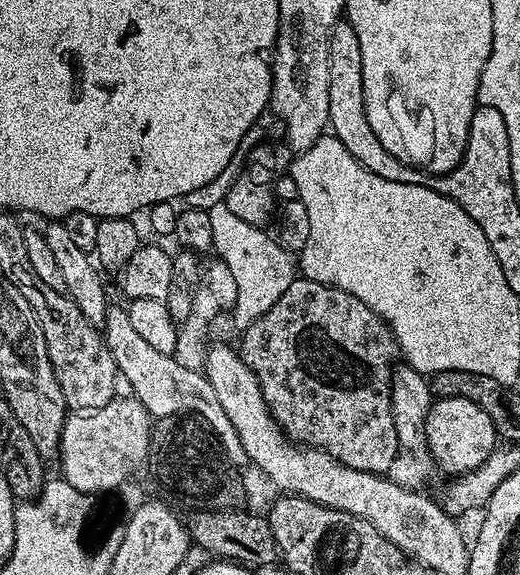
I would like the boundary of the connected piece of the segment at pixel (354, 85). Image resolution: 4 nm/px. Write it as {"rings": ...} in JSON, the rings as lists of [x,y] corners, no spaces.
{"rings":[[[346,22],[335,24],[328,39],[328,49],[330,50],[328,128],[331,135],[336,136],[338,142],[342,142],[342,146],[346,146],[346,150],[350,150],[350,154],[354,154],[354,158],[358,158],[358,162],[362,166],[366,166],[366,170],[378,174],[378,178],[386,178],[390,182],[406,182],[407,184],[425,183],[425,173],[421,172],[419,168],[414,168],[410,164],[403,164],[401,160],[394,158],[394,154],[390,154],[390,150],[386,150],[386,146],[382,146],[382,142],[378,142],[374,130],[370,130],[370,122],[366,122],[364,91],[362,90],[362,46],[358,46],[358,34],[354,34],[354,30]]]}

